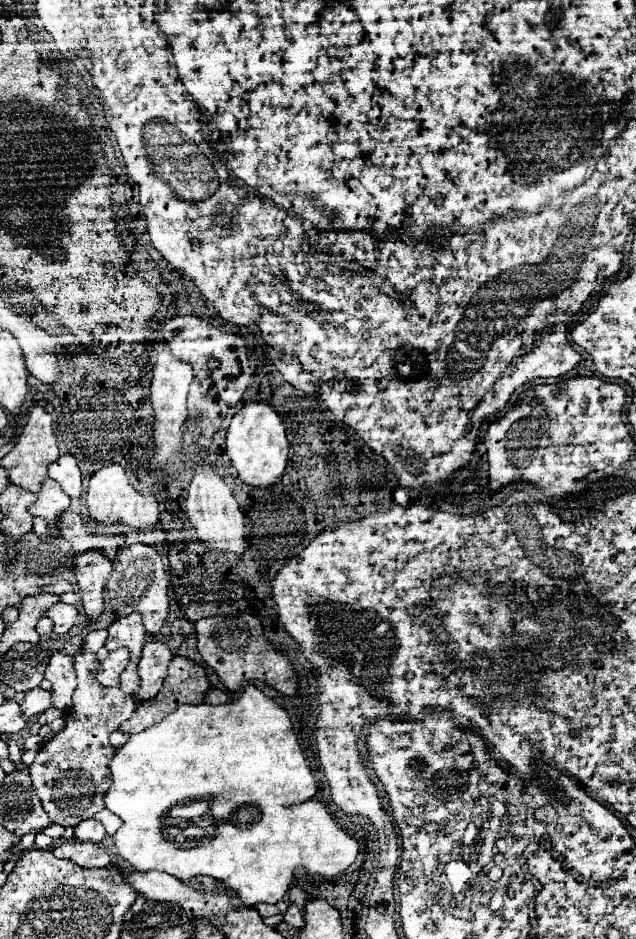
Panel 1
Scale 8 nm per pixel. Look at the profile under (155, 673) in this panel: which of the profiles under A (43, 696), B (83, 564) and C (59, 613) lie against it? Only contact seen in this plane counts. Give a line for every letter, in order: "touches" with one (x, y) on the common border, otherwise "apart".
A: apart
B: apart
C: apart

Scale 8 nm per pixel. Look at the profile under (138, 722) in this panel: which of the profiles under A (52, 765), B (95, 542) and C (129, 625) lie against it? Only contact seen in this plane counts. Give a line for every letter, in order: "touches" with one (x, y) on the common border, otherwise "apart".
A: touches (129, 717)
B: apart
C: apart

